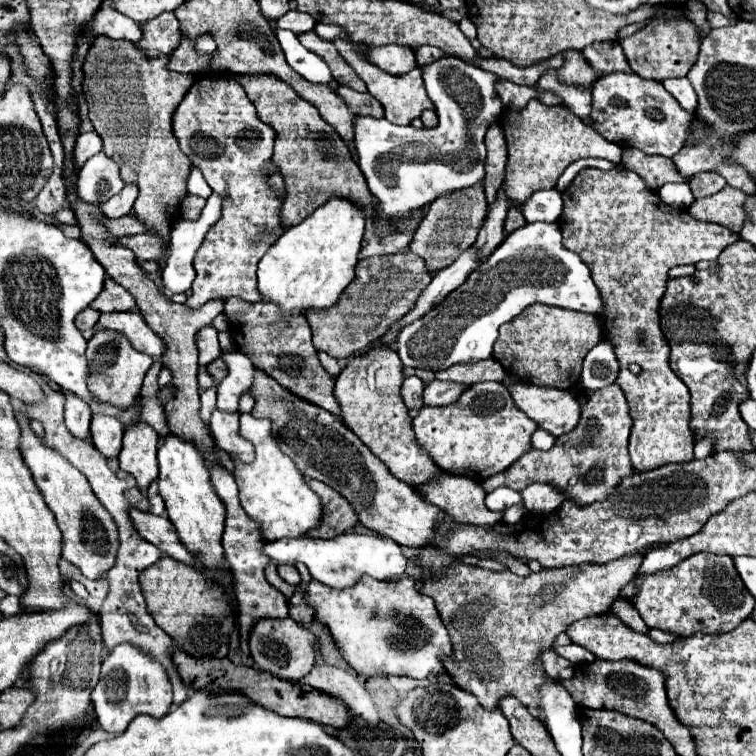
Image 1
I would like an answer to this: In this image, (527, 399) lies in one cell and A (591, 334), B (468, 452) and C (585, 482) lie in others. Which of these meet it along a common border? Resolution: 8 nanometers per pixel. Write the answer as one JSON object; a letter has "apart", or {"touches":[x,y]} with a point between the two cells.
{"A":{"touches":[545,385]},"B":{"touches":[520,408]},"C":{"touches":[578,421]}}

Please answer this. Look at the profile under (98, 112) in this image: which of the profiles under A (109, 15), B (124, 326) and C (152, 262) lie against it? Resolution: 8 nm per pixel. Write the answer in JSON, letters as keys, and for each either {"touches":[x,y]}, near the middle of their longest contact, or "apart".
{"A":{"touches":[114,39]},"B":"apart","C":{"touches":[159,237]}}

